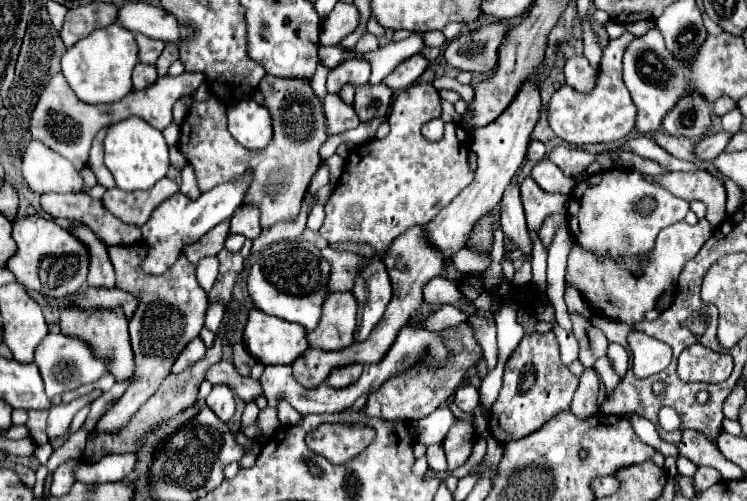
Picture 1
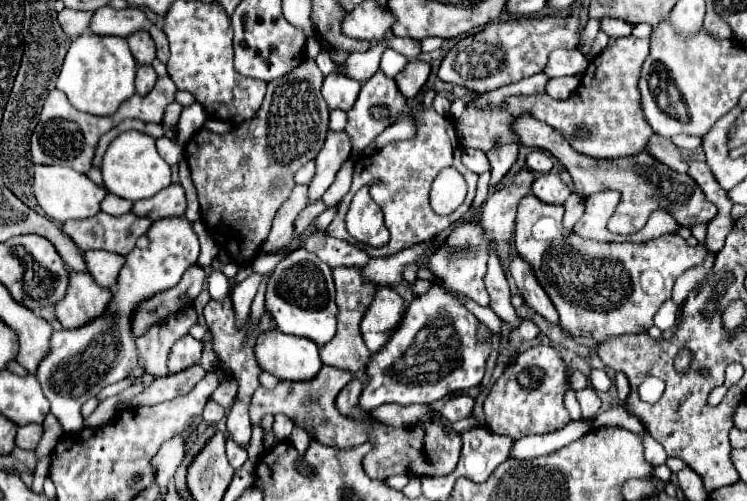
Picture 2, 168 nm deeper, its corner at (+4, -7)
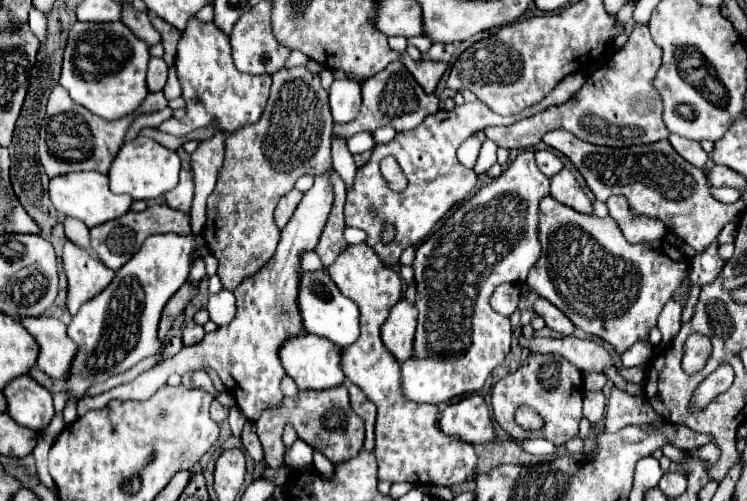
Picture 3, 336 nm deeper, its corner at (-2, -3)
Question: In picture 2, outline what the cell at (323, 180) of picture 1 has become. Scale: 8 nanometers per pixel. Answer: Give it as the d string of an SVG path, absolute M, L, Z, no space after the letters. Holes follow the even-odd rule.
M294 186L290 198L276 212L272 232L266 238L266 242L262 244L262 250L266 254L272 254L276 250L286 248L296 238L294 220L300 214L300 210L306 208L306 204L308 204L308 186Z

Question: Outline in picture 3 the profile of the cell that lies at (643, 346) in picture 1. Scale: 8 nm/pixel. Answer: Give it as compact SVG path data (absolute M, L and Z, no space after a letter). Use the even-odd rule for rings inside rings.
M552 196L542 198L538 206L538 240L542 244L542 254L530 268L526 284L534 288L538 296L546 296L554 306L558 306L576 328L606 340L618 354L628 350L636 340L648 338L662 306L680 288L690 266L686 256L670 242L630 244L610 216L598 218L576 212L570 206L558 204Z

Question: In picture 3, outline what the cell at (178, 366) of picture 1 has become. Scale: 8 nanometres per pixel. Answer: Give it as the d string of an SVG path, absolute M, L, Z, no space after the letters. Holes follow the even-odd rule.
M188 322L188 324L184 326L184 330L182 330L182 342L184 342L184 346L194 346L194 344L202 342L204 334L206 334L206 332L204 332L202 326L198 326L196 322Z

